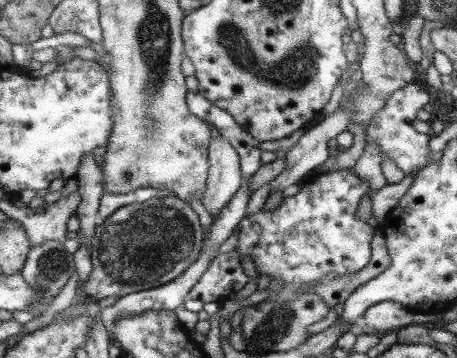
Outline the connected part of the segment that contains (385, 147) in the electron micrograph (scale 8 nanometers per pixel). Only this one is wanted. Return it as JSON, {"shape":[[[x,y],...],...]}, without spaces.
{"shape":[[[415,82],[407,84],[404,88],[392,93],[384,108],[368,121],[368,127],[365,128],[365,141],[378,144],[378,148],[382,150],[380,152],[382,160],[392,160],[405,175],[416,174],[418,170],[428,166],[428,163],[432,163],[436,158],[435,155],[432,156],[428,146],[431,134],[420,134],[412,126],[418,110],[426,106],[428,102],[430,102],[428,90],[421,88]]]}

